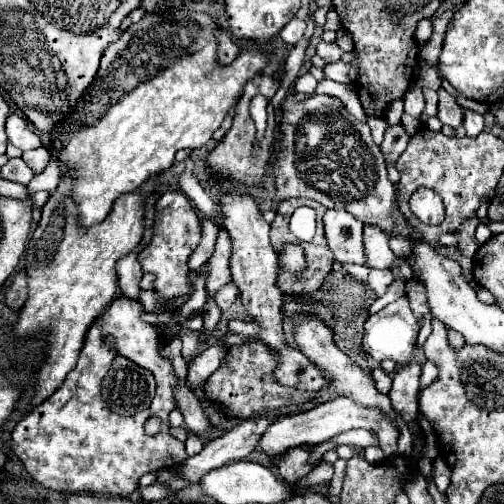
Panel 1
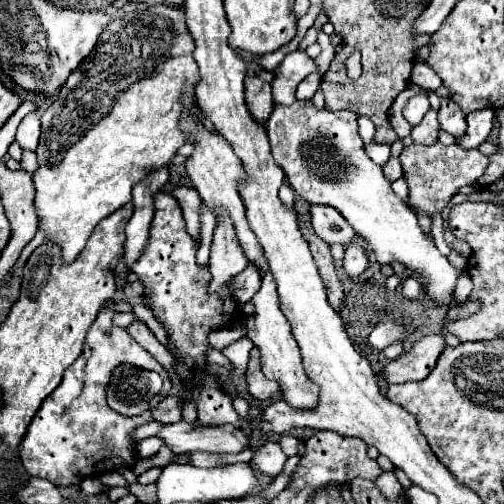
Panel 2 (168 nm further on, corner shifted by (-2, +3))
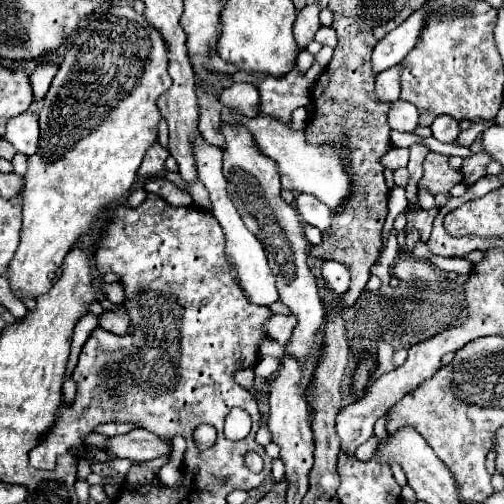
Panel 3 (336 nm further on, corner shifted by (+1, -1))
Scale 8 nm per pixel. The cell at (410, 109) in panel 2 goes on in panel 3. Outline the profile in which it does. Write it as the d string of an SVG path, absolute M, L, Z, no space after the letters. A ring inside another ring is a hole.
M397 99L389 111L389 127L397 131L415 131L419 127L419 111L413 103Z

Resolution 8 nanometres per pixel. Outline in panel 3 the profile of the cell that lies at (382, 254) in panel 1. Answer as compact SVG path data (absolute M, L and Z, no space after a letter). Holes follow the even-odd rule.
M325 261L323 263L323 281L327 283L327 287L333 293L343 295L349 289L351 277L349 277L349 269L337 261Z

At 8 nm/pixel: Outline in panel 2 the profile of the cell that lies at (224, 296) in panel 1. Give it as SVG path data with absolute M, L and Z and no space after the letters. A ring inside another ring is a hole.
M248 263L248 267L240 275L236 275L232 289L238 303L248 303L252 299L252 293L260 289L260 269L254 263Z

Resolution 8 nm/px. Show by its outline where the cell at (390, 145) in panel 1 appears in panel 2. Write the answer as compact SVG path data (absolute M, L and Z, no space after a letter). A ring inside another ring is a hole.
M390 157L390 161L384 165L384 175L386 175L388 181L396 181L396 179L400 179L404 175L402 165L400 165L400 161L396 157Z

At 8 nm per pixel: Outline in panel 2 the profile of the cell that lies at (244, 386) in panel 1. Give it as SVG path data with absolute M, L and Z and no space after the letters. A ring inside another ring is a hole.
M256 347L250 351L250 361L248 361L248 365L250 365L250 369L246 371L248 389L250 389L250 393L252 393L256 399L264 401L264 399L272 399L274 395L280 393L278 385L276 385L274 381L270 381L270 379L264 377L264 373L262 373L262 369L260 369L260 353L256 351Z

